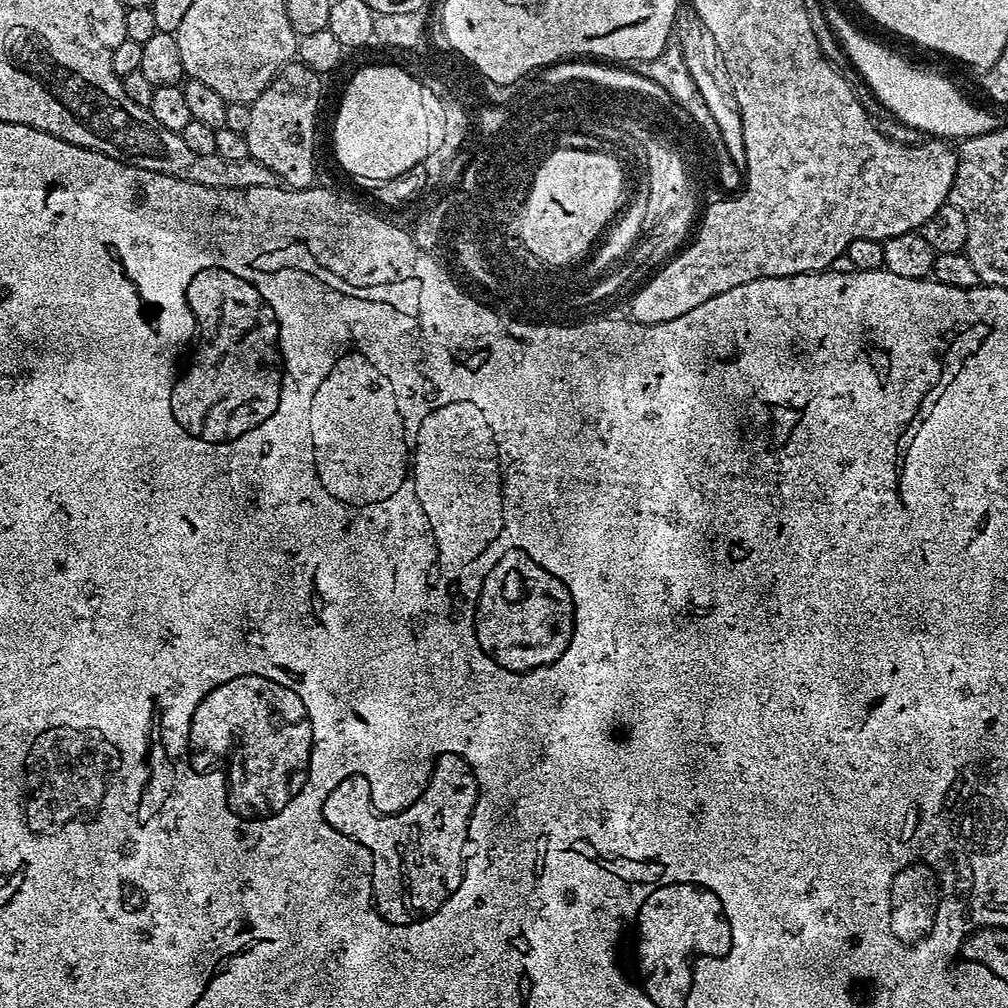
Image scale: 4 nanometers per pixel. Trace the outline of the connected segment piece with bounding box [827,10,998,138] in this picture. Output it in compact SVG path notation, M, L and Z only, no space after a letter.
M840 12L827 13L828 24L835 32L849 61L869 90L880 100L880 104L892 116L904 124L916 128L921 134L932 138L963 138L993 132L998 127L997 117L988 112L987 107L979 108L971 104L950 81L936 72L923 72L908 60L903 60L896 52L891 52L884 44L863 36Z

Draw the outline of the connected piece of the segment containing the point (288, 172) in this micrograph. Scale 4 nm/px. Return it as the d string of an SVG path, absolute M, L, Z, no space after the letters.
M289 62L250 105L250 126L243 133L248 143L248 155L274 170L276 177L292 190L311 188L315 181L312 179L316 176L316 111L320 108L320 80L321 77L305 64Z

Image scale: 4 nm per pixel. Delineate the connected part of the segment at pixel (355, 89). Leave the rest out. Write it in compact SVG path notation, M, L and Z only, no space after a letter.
M366 64L355 69L357 72L348 80L348 85L344 88L344 97L340 100L340 105L336 108L336 121L332 124L332 148L336 151L336 160L352 176L358 176L364 180L374 180L373 182L383 182L406 174L412 167L423 164L428 159L430 143L428 144L428 108L424 105L424 92L420 89L420 84L411 76L409 69L396 68L394 65Z

